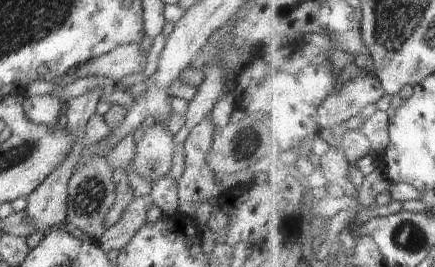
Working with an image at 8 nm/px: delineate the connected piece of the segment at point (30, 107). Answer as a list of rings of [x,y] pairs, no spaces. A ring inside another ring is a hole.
[[[25,96],[23,115],[34,124],[55,124],[64,112],[64,103],[55,96]]]

